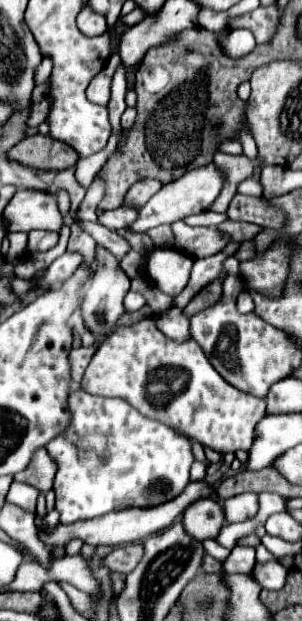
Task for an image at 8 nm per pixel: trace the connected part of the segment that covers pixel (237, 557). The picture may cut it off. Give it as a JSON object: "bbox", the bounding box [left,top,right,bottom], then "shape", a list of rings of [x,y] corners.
{"bbox":[227,548,255,574],"shape":[[[233,548],[229,554],[229,562],[227,562],[227,570],[235,570],[235,572],[243,572],[251,574],[255,566],[255,550],[253,548]]]}

